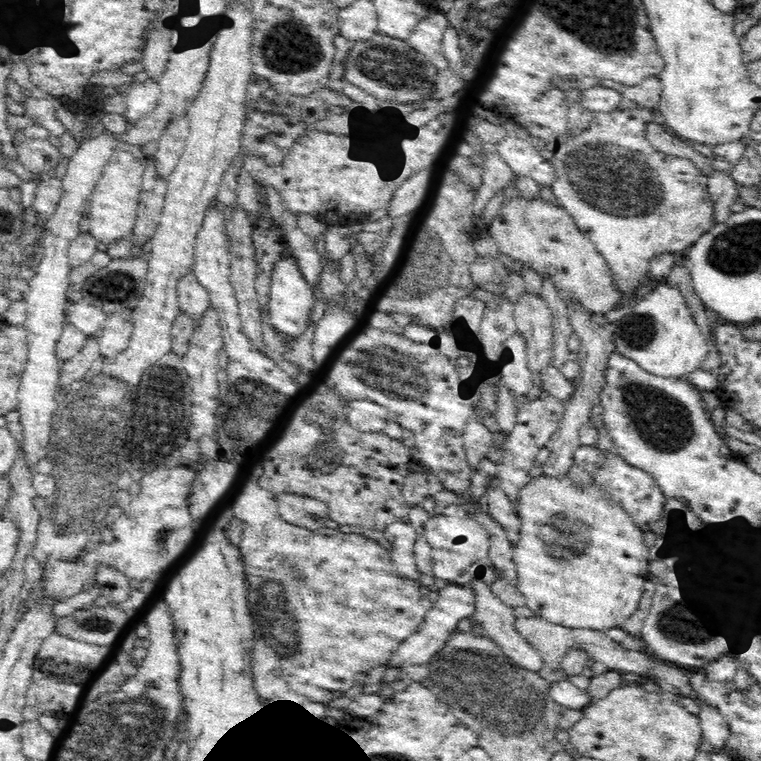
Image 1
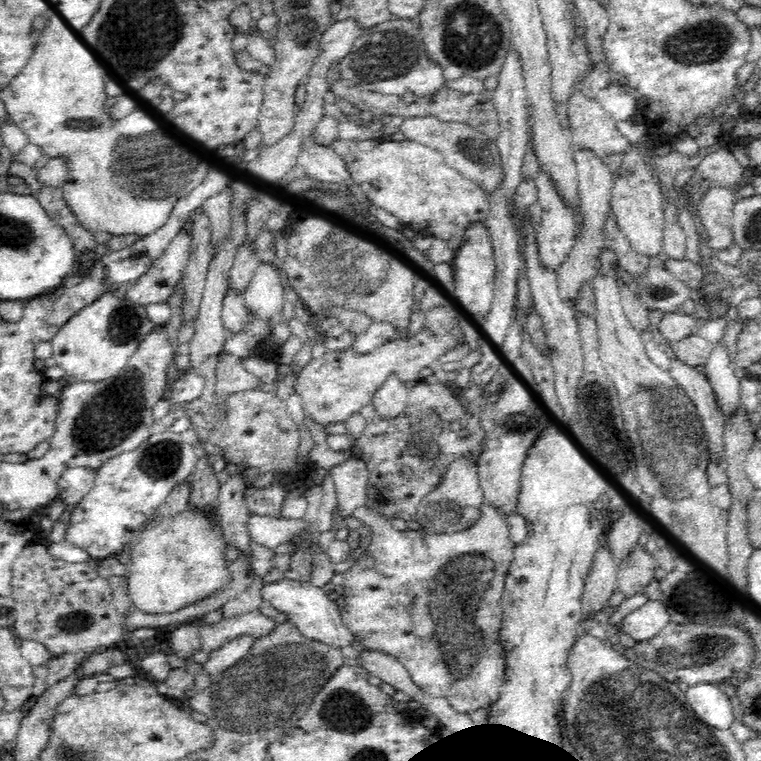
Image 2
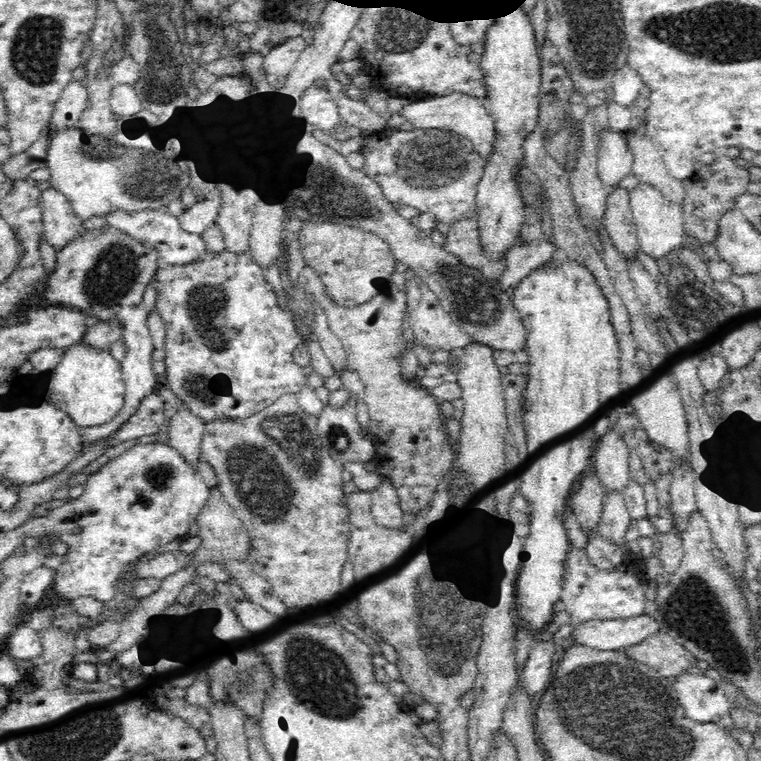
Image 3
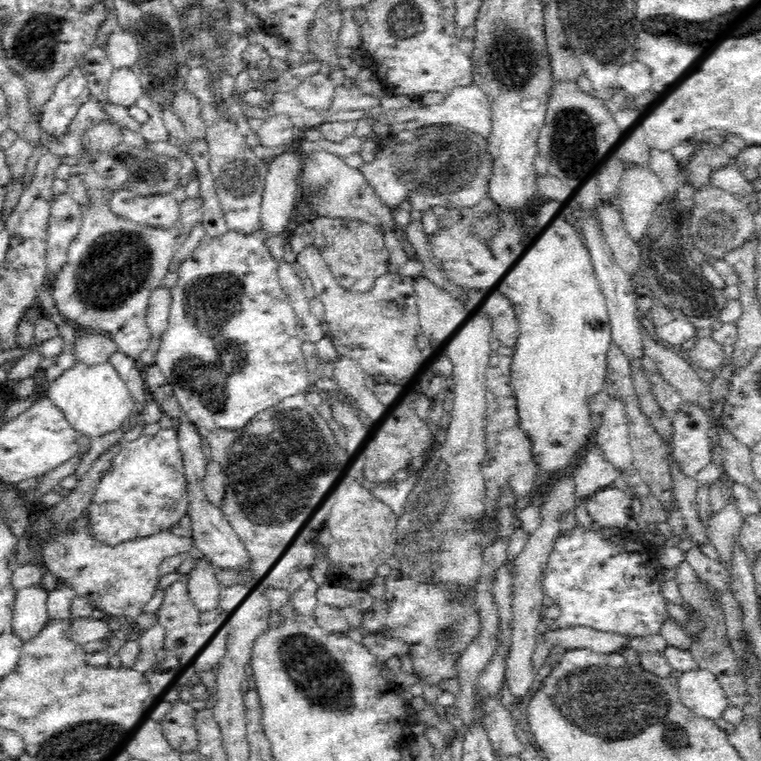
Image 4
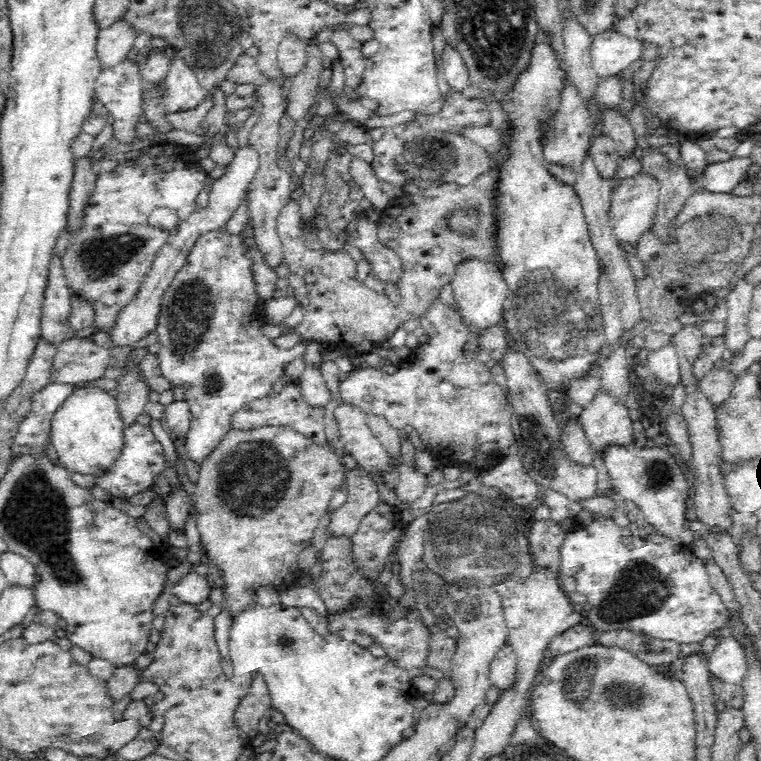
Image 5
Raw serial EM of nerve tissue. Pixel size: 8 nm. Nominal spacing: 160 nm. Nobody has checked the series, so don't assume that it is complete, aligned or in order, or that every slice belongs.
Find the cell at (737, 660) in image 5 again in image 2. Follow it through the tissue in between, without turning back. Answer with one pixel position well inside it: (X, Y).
(708, 702)

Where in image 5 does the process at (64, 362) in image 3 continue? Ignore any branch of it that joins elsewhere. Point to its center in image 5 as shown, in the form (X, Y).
(88, 430)

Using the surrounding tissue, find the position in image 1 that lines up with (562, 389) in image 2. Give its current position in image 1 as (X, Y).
(203, 386)

